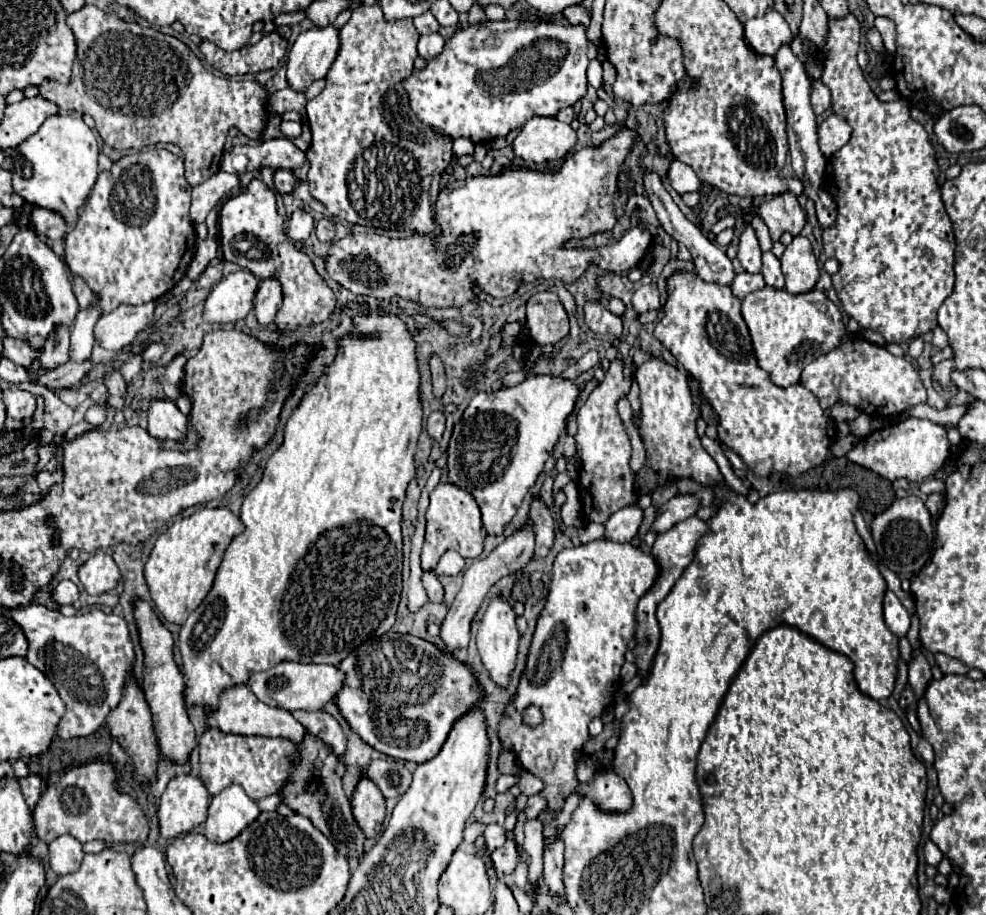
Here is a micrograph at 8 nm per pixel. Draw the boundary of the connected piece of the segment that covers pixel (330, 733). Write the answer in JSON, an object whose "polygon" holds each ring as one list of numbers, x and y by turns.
{"polygon":[[295,711,293,717,315,737,319,737,323,743,327,743,333,753,337,755,339,763,335,773,339,777,345,775,345,763,343,757,347,753,347,735,343,733,339,721,331,717,327,711]]}

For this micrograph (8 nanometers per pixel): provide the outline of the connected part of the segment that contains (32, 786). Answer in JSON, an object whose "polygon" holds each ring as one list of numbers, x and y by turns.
{"polygon":[[27,775,27,777,19,777,17,781,21,785,21,793,25,795,27,805,33,809,35,803,37,803,37,799,43,793,43,779,39,775]]}

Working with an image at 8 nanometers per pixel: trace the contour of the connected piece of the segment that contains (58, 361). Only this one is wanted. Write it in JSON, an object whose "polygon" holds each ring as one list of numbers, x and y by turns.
{"polygon":[[59,327,53,339,47,339,39,361,43,369,55,369,69,361,69,327]]}

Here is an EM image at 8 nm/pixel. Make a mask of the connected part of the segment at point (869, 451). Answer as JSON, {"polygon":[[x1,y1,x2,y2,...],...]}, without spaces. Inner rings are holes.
{"polygon":[[907,417,905,421,899,421,891,427,885,427,883,429,883,439,867,437,867,439,859,441,847,453,847,459,851,459,853,463,875,471,875,473,879,473,881,477,885,477,889,481,905,477,905,479,917,481,917,483,925,481,935,471,939,471,947,457,949,457,947,429,933,423,933,421,915,419,915,417]]}

